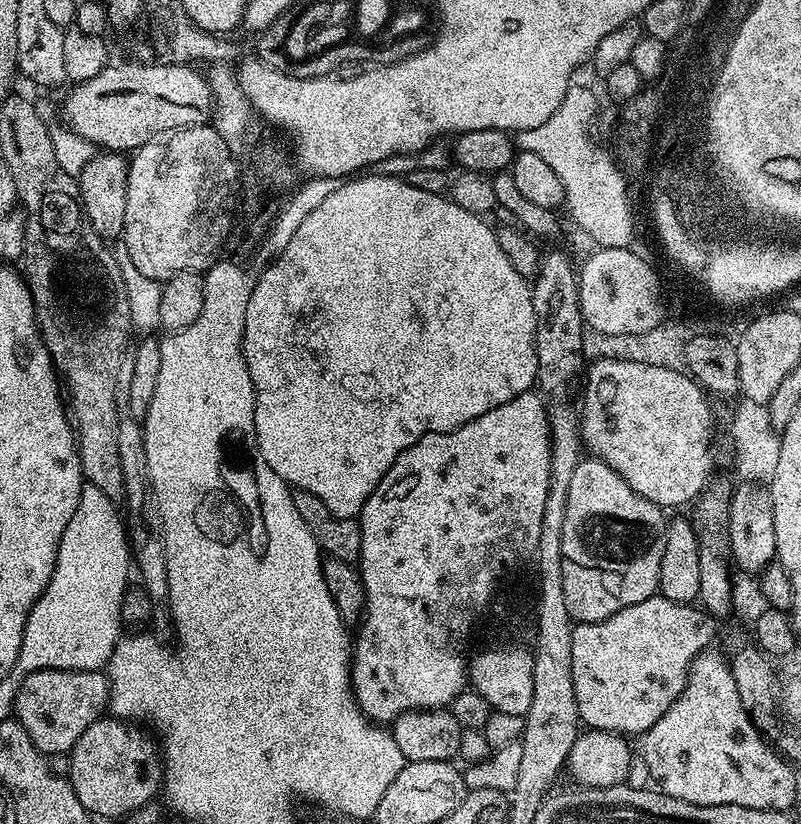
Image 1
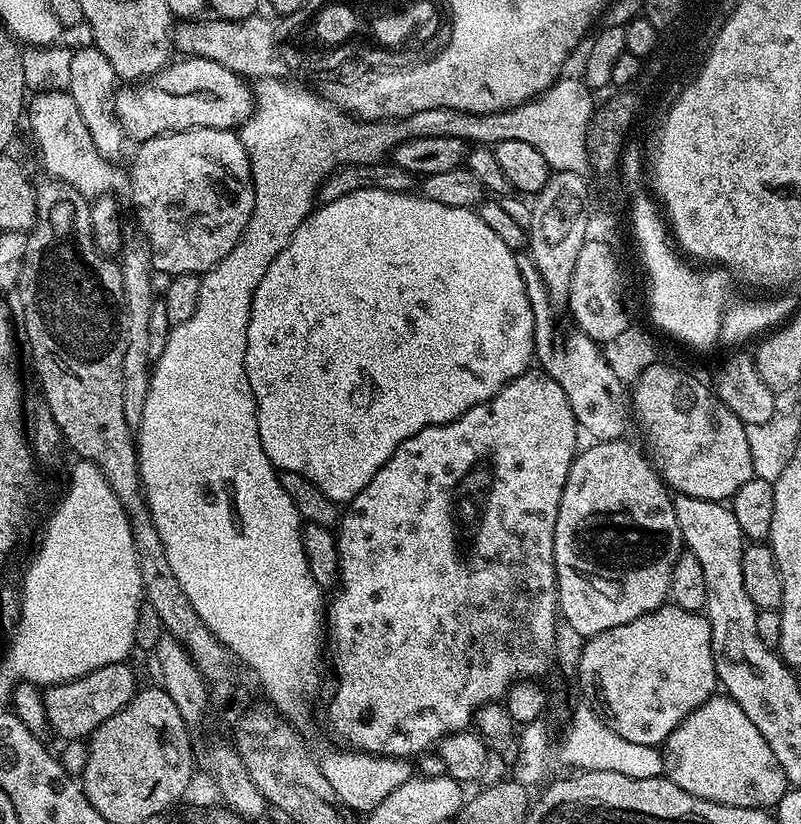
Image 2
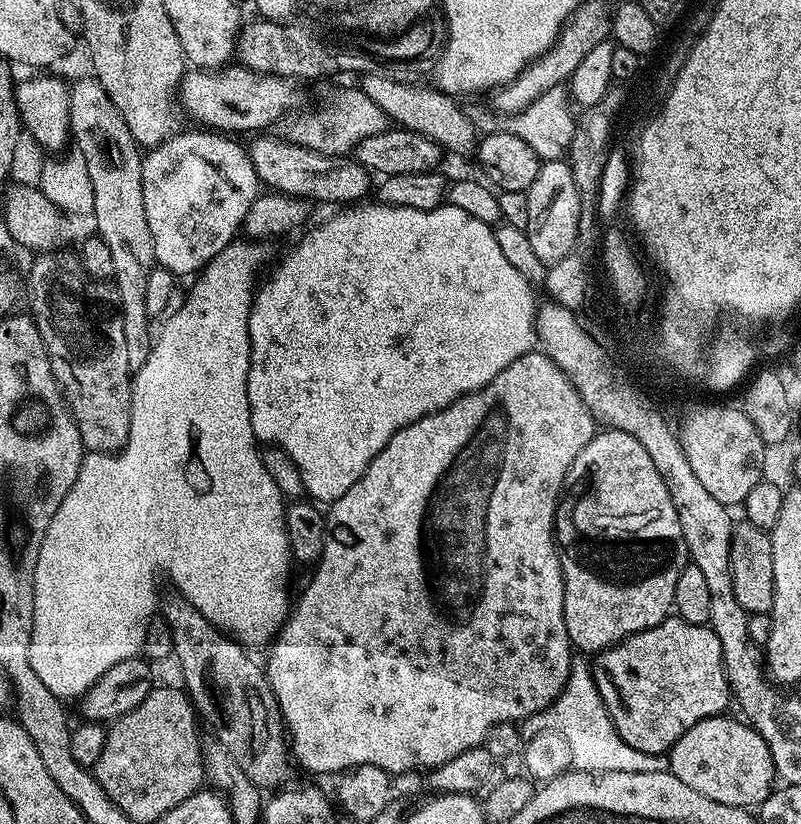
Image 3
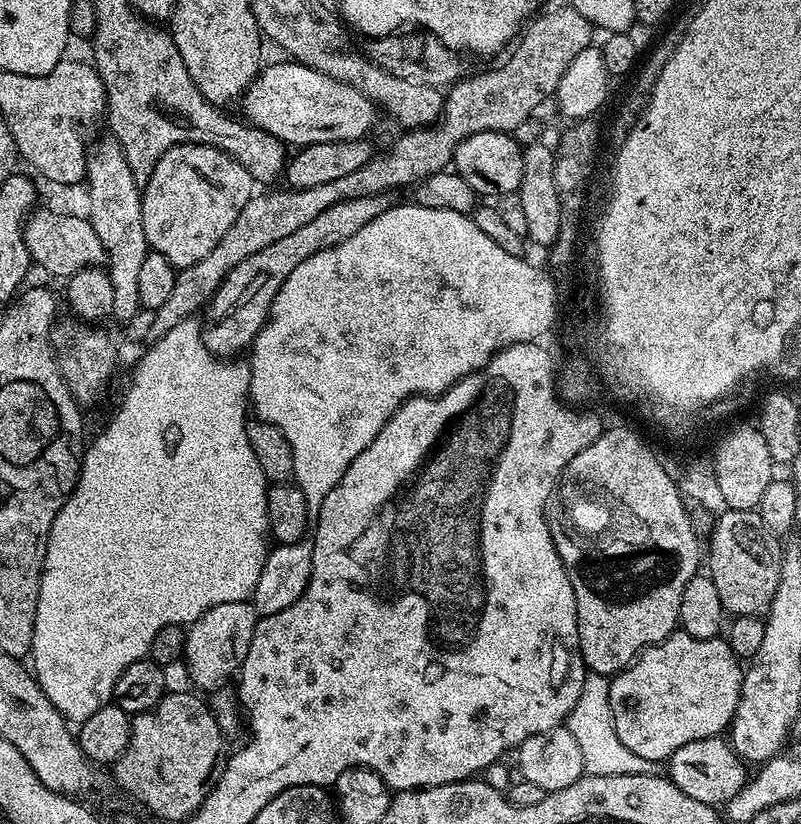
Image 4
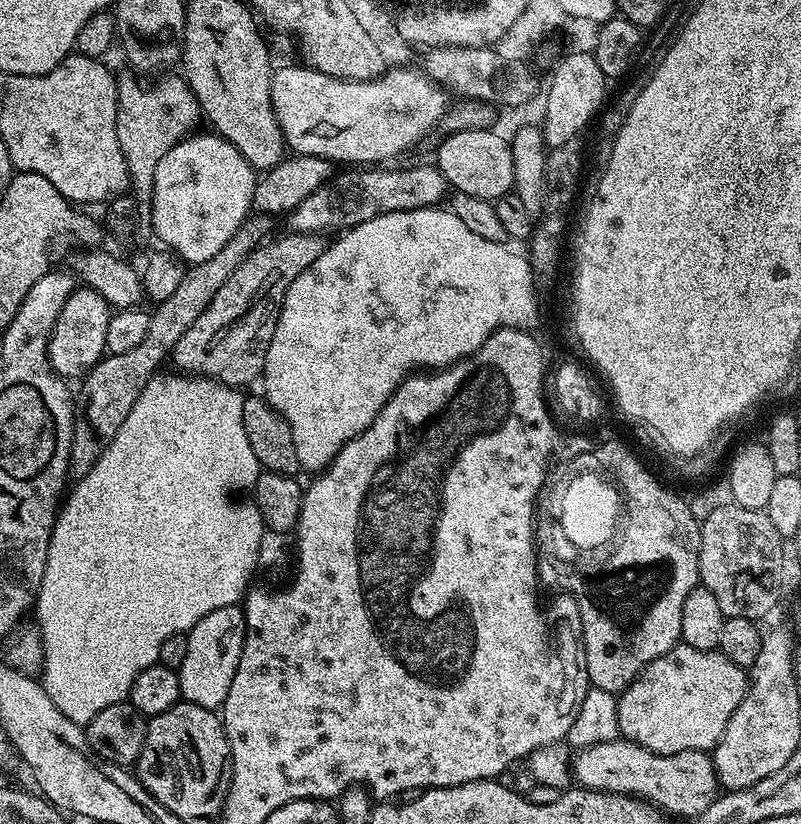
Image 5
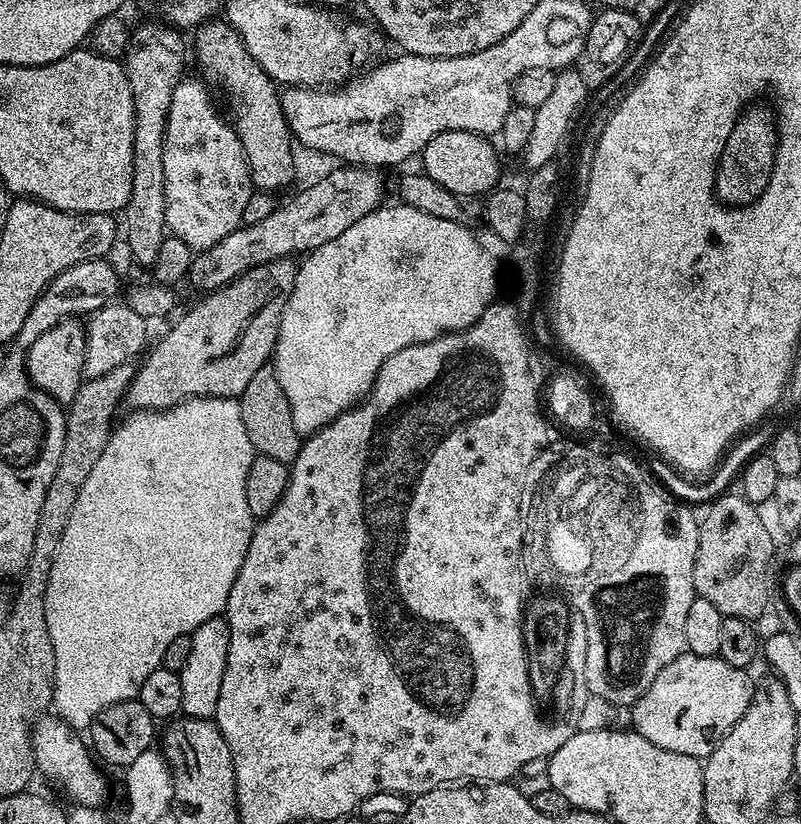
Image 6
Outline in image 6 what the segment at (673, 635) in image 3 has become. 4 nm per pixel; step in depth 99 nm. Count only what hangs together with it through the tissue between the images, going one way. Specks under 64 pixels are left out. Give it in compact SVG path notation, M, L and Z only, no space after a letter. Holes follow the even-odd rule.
M684 651L670 666L650 682L650 690L631 705L631 727L646 742L662 746L674 754L686 754L706 758L734 730L734 726L746 714L752 696L756 693L753 673L747 668L730 666L719 656L699 656Z

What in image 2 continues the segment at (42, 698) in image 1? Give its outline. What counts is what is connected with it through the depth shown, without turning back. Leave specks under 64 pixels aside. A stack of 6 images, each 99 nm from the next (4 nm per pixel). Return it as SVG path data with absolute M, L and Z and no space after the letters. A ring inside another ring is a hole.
M121 662L102 666L82 678L51 685L44 692L49 729L53 733L57 732L61 741L83 740L91 736L93 730L110 718L110 714L118 714L118 710L122 710L136 697L138 683L130 665Z

